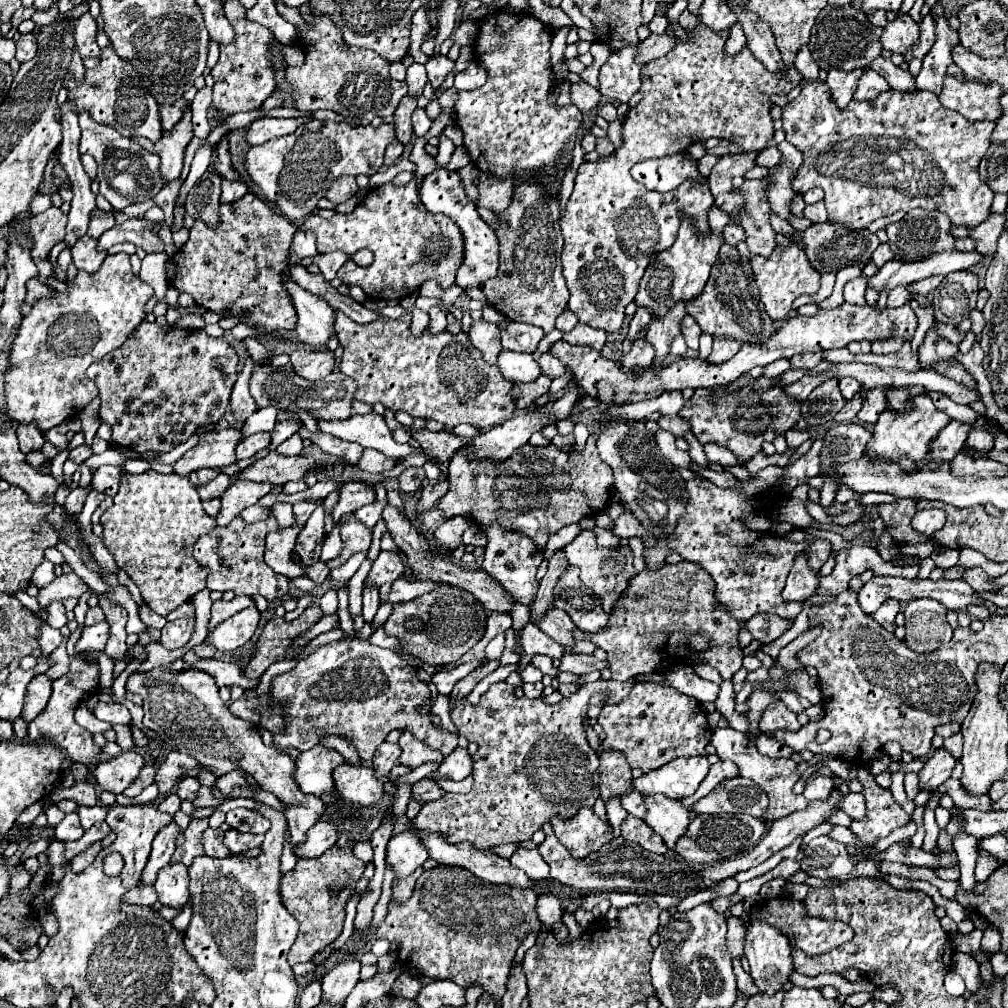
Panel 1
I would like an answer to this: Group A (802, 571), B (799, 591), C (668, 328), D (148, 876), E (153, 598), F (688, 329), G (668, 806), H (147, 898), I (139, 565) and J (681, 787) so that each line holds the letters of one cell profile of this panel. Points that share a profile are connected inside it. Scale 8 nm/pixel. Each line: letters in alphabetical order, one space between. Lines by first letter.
A B
C
D
E I
F
G
H
J

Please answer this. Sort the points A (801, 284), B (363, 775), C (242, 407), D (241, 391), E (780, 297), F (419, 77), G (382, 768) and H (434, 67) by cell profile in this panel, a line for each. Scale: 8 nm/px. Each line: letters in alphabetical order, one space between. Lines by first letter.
A E
B
C D
F
G
H

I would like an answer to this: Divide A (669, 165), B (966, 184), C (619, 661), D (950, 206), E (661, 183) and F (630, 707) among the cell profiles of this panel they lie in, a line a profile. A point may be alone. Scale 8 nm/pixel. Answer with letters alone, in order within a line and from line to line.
A E
B D
C
F

